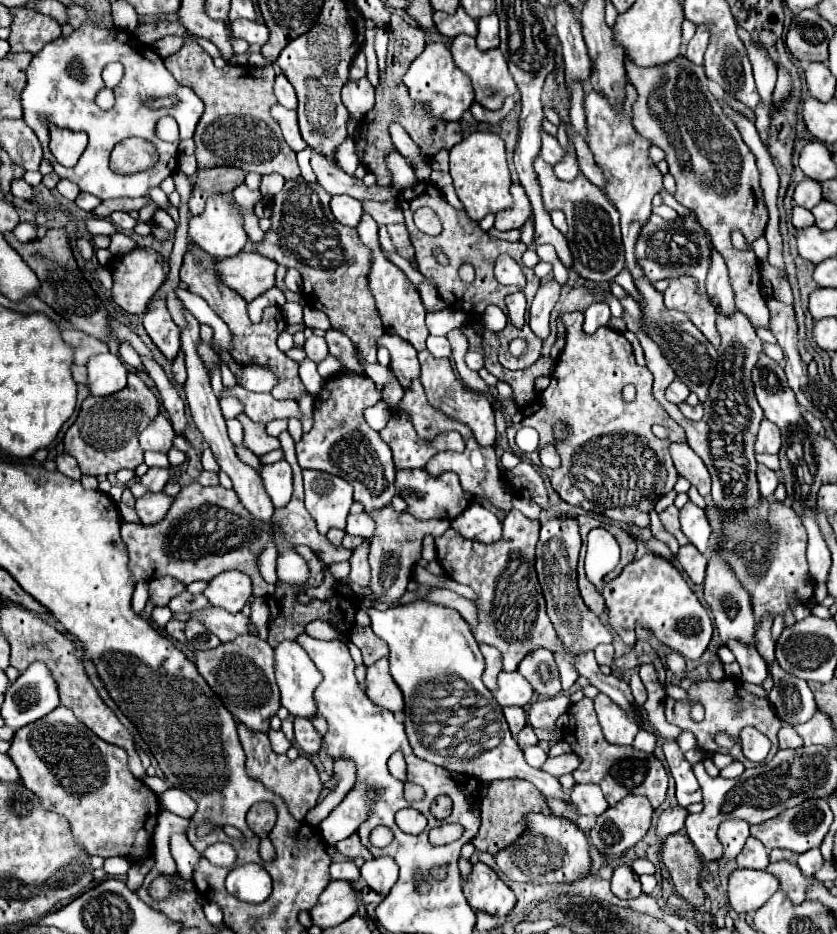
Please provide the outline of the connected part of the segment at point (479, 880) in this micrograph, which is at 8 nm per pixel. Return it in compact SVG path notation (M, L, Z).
M476 862L476 864L474 864L468 880L464 882L464 896L466 896L468 904L470 904L474 910L484 910L484 912L494 914L494 916L506 916L506 914L512 910L512 906L516 904L514 892L498 878L498 874L496 874L492 868L488 868L488 866L482 864L482 862Z

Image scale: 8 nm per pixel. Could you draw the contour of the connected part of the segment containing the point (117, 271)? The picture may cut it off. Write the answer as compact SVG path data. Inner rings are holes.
M134 248L132 252L124 256L116 256L112 260L112 276L114 276L114 288L112 298L114 302L124 308L130 314L144 314L154 294L160 290L162 282L166 280L166 272L162 268L162 254L152 248Z

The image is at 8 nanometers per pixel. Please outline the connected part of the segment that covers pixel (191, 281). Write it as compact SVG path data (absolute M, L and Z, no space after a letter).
M188 244L188 250L184 254L184 264L180 268L180 278L182 282L188 284L188 290L192 294L202 296L208 306L228 324L230 332L232 332L232 342L230 342L230 354L238 364L260 364L260 366L268 366L270 370L274 370L280 376L280 384L272 390L272 396L276 400L300 400L300 396L306 392L303 383L299 377L299 365L293 360L286 358L284 352L278 350L276 346L276 338L278 334L286 328L282 310L278 306L270 306L264 310L262 322L252 324L248 318L248 310L246 310L246 300L242 300L232 288L226 288L226 284L222 284L218 280L218 272L214 272L214 264L218 260L214 260L214 256L206 256L206 252L202 252L202 248L198 248L196 244Z

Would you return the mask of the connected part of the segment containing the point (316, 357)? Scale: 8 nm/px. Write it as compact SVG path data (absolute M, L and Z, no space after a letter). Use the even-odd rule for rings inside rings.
M310 336L306 338L306 344L304 344L304 352L310 360L314 360L316 364L322 362L326 356L328 356L328 346L326 346L326 340L324 338L318 338L318 336Z

